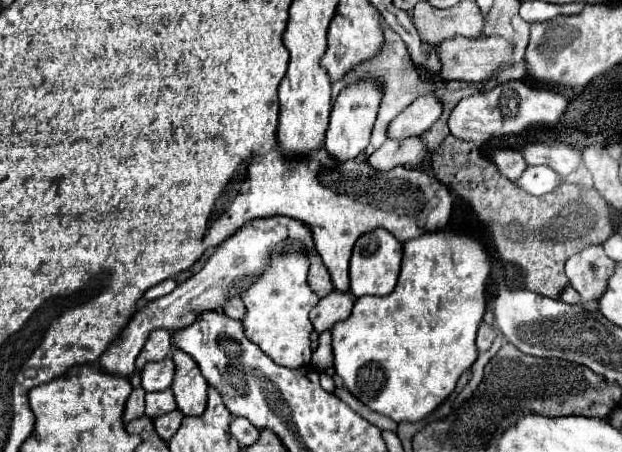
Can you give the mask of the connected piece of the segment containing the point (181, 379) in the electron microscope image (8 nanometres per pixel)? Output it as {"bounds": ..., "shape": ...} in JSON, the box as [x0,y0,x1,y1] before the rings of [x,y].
{"bounds":[173,349,207,415],"shape":[[[175,349],[175,379],[173,379],[173,395],[177,407],[183,415],[203,415],[207,407],[207,381],[203,379],[197,363],[183,351]]]}

